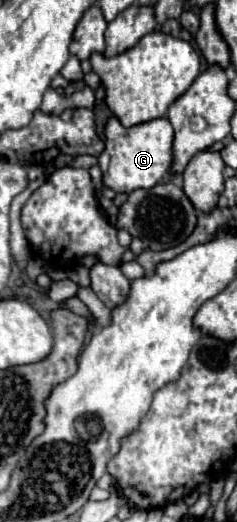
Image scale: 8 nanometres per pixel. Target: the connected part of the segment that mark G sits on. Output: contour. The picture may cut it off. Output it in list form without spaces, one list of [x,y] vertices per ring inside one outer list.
[[[111,118],[105,126],[105,150],[99,156],[99,168],[103,170],[103,184],[115,192],[133,192],[137,188],[153,188],[173,164],[173,126],[167,118],[157,118],[131,128],[121,126],[117,118]]]

